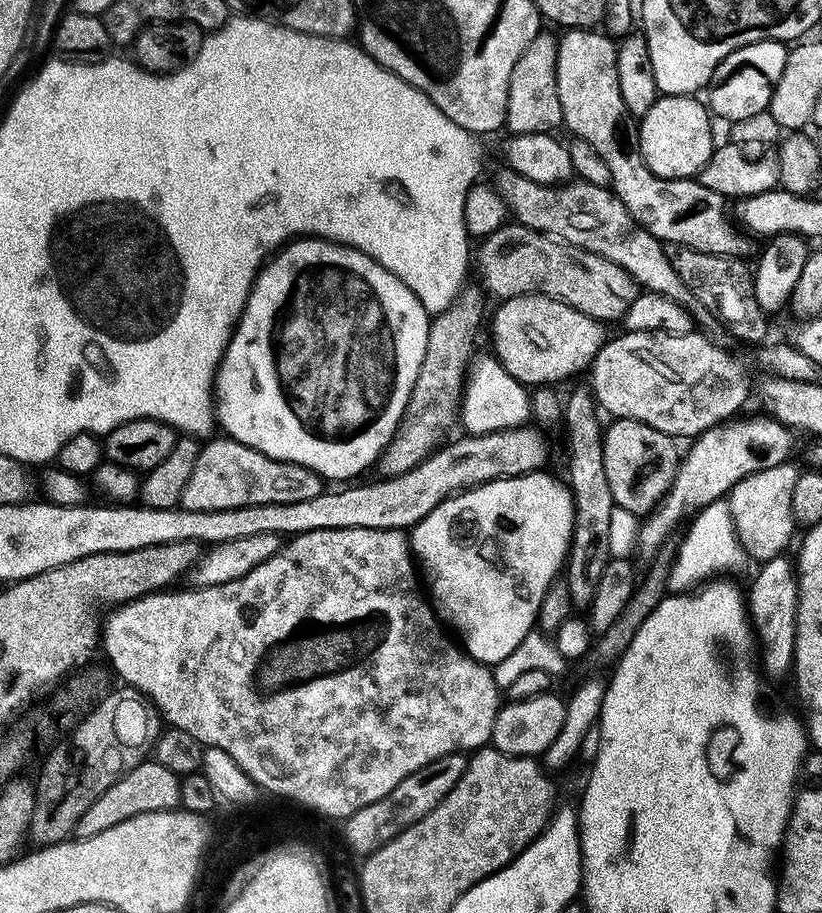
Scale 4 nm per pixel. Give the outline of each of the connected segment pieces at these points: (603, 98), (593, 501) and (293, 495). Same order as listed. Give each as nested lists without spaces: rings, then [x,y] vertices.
[[[574,28],[574,29],[565,31],[563,33],[563,35],[564,35],[564,37],[562,35],[559,37],[558,43],[556,45],[557,94],[558,94],[558,100],[561,102],[562,114],[564,115],[563,127],[565,129],[569,128],[569,130],[572,131],[571,135],[573,137],[575,137],[575,139],[577,139],[577,140],[585,140],[586,142],[590,142],[590,146],[594,146],[594,150],[598,150],[598,158],[602,158],[602,162],[606,162],[606,166],[610,170],[610,178],[612,179],[610,187],[611,187],[612,191],[615,192],[617,198],[622,202],[622,206],[626,206],[626,210],[630,210],[630,214],[634,218],[634,222],[638,222],[639,224],[641,224],[642,227],[644,227],[647,230],[647,232],[651,236],[653,236],[653,238],[655,238],[655,240],[659,240],[659,241],[663,242],[665,245],[668,245],[668,246],[679,246],[681,248],[689,248],[690,250],[694,250],[695,252],[703,252],[705,256],[731,256],[733,258],[744,258],[744,257],[747,257],[746,254],[748,252],[748,240],[747,240],[746,237],[743,236],[742,233],[739,232],[738,229],[735,228],[734,225],[732,225],[733,217],[730,215],[730,212],[729,212],[729,216],[730,217],[728,217],[728,212],[727,212],[726,209],[724,209],[724,204],[726,204],[725,197],[720,196],[718,193],[715,193],[714,190],[710,190],[706,186],[700,184],[699,179],[696,179],[696,178],[689,178],[687,180],[667,180],[666,178],[662,178],[661,176],[655,176],[655,174],[653,172],[651,172],[651,170],[648,169],[648,167],[646,166],[646,162],[644,161],[644,159],[642,157],[640,157],[639,151],[637,151],[637,149],[634,147],[634,136],[633,136],[633,133],[632,133],[632,136],[631,136],[630,133],[628,133],[628,124],[627,124],[627,122],[629,123],[629,121],[627,119],[625,119],[626,113],[625,113],[625,110],[624,110],[624,103],[622,102],[622,93],[620,93],[620,91],[618,90],[618,58],[616,57],[617,41],[615,39],[613,39],[613,37],[605,34],[603,31],[600,31],[600,30],[585,30],[583,28]]]
[[[576,388],[562,404],[562,424],[568,427],[568,476],[566,483],[574,502],[574,526],[572,543],[568,546],[566,583],[569,598],[577,609],[587,609],[598,588],[598,578],[610,559],[609,541],[610,514],[614,507],[610,494],[610,482],[606,482],[606,466],[602,462],[602,423],[596,417],[598,405],[589,389]]]
[[[209,439],[209,444],[201,447],[198,462],[194,462],[190,478],[180,494],[179,507],[209,512],[259,504],[289,504],[318,498],[325,491],[325,481],[314,470],[275,460],[237,440],[223,439]]]

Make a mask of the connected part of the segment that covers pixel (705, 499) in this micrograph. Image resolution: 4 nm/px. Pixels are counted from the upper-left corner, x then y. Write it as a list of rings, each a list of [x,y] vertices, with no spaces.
[[[763,415],[754,416],[750,420],[733,418],[723,424],[715,424],[691,441],[692,449],[683,453],[670,490],[661,498],[659,504],[639,521],[635,544],[637,553],[641,552],[645,558],[655,556],[658,549],[669,539],[668,535],[675,530],[676,523],[684,515],[689,515],[688,507],[691,504],[696,510],[705,508],[707,504],[727,497],[740,479],[755,472],[778,467],[789,459],[787,456],[792,452],[793,430],[780,424],[771,415]]]

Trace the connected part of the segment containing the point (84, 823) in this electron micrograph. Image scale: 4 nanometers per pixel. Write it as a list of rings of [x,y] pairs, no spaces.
[[[141,762],[97,798],[78,818],[74,832],[79,838],[90,838],[94,834],[102,834],[102,830],[110,830],[110,826],[118,826],[118,822],[126,822],[126,818],[134,818],[147,812],[170,812],[179,803],[180,777],[175,772],[166,770],[166,766],[161,764]]]

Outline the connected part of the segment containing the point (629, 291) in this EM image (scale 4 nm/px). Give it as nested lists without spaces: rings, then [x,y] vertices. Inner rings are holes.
[[[505,222],[500,225],[500,228],[483,237],[479,244],[480,249],[477,252],[475,249],[474,252],[474,270],[476,266],[476,272],[481,280],[479,283],[489,297],[500,296],[501,301],[509,300],[511,296],[542,294],[566,302],[574,310],[582,310],[582,314],[595,320],[618,322],[623,319],[625,310],[638,294],[636,281],[631,276],[627,276],[618,265],[581,248],[570,246],[562,240],[555,240],[553,236],[530,230],[524,224]]]

